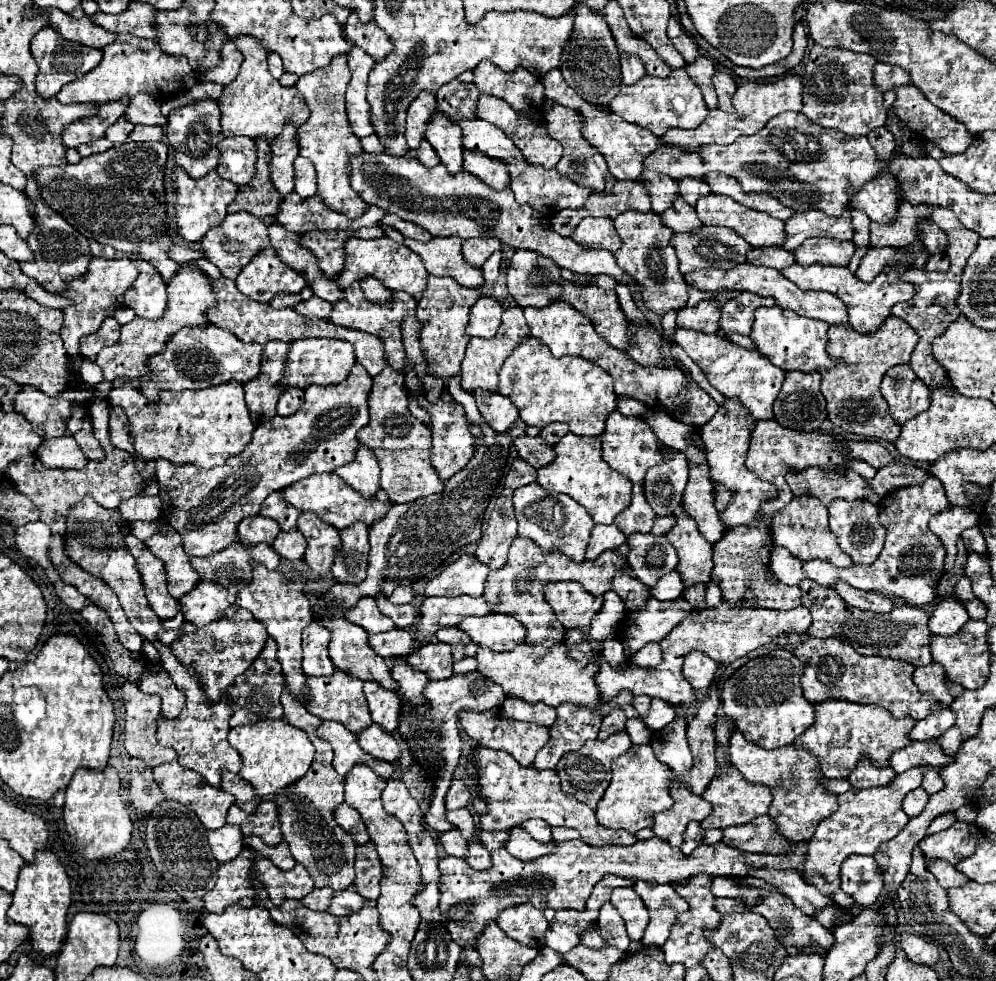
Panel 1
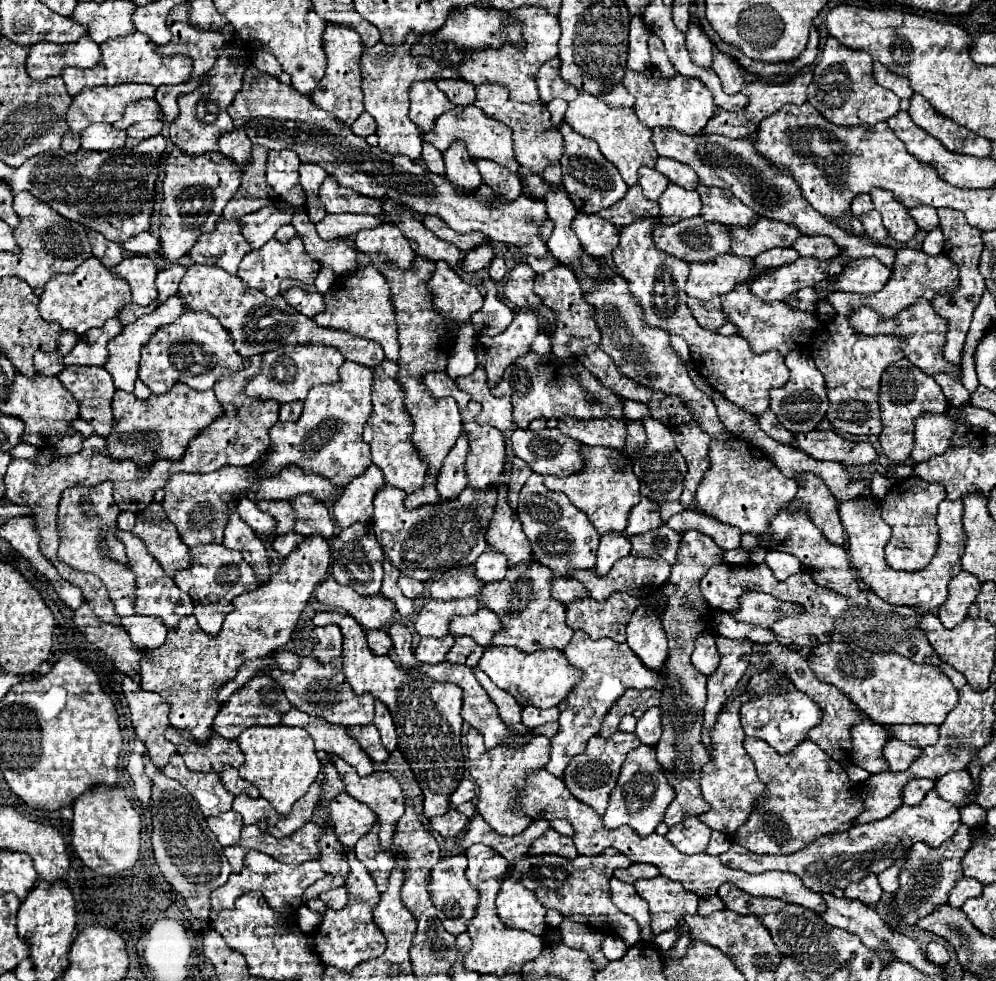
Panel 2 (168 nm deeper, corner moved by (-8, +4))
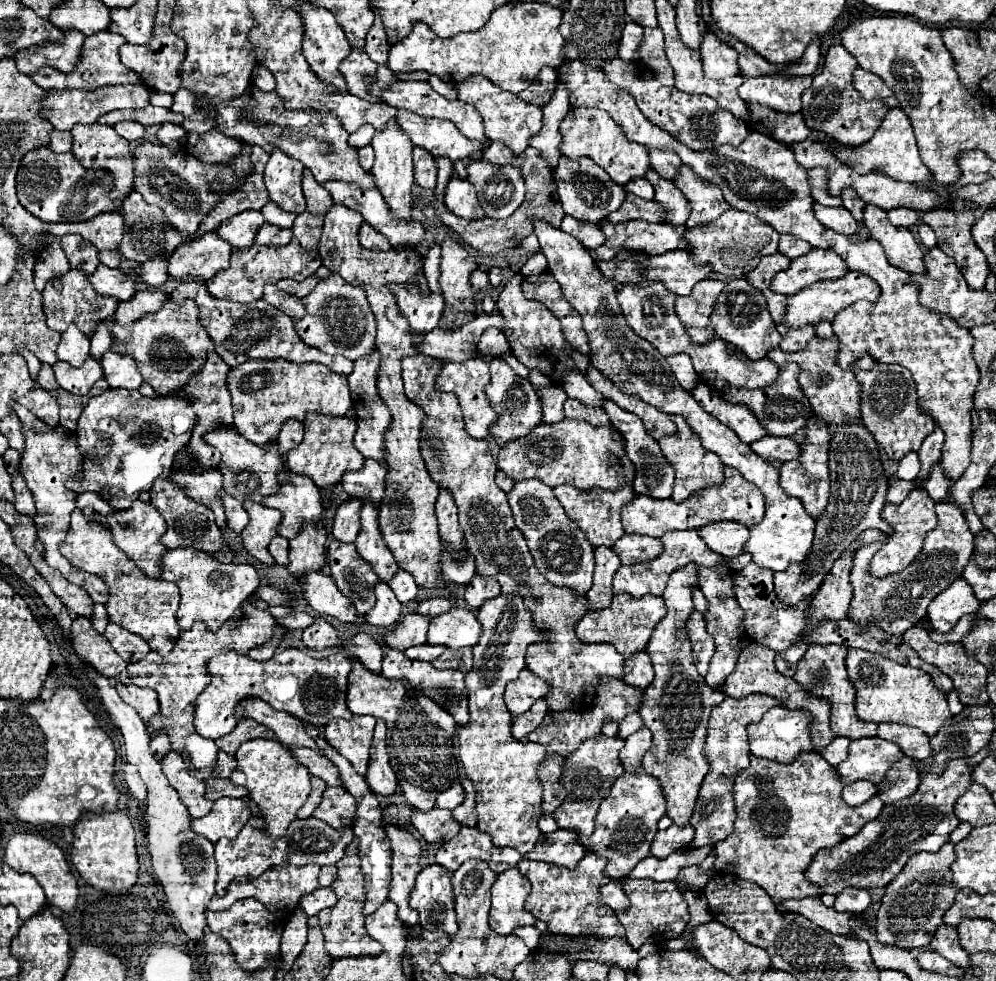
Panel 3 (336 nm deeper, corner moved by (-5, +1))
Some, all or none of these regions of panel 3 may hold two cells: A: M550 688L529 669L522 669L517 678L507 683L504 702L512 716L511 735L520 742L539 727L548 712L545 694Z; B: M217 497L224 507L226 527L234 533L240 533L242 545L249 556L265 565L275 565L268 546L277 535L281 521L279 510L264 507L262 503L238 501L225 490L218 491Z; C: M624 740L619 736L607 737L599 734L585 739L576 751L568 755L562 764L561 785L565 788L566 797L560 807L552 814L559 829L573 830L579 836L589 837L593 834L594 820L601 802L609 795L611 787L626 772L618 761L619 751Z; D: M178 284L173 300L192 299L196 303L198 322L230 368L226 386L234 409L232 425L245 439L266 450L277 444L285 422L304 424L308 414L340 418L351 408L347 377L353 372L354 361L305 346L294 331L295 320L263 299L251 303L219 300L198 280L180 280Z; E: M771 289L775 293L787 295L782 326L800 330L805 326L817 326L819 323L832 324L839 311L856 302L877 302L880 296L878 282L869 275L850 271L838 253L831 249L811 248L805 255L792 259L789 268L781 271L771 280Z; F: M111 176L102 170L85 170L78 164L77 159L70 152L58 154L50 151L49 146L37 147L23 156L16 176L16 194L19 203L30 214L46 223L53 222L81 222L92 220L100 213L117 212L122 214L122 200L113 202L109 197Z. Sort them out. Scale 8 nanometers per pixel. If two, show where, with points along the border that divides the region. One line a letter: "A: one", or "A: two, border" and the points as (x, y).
A: two, border (543, 698), (539, 698), (524, 712), (512, 716)
B: two, border (242, 502), (242, 507), (248, 514), (248, 522), (240, 532)
C: one
D: two, border (230, 368), (250, 358), (284, 358), (298, 363), (320, 362), (346, 377)
E: two, border (849, 269), (838, 278), (816, 280), (804, 286), (796, 293), (787, 295)
F: one

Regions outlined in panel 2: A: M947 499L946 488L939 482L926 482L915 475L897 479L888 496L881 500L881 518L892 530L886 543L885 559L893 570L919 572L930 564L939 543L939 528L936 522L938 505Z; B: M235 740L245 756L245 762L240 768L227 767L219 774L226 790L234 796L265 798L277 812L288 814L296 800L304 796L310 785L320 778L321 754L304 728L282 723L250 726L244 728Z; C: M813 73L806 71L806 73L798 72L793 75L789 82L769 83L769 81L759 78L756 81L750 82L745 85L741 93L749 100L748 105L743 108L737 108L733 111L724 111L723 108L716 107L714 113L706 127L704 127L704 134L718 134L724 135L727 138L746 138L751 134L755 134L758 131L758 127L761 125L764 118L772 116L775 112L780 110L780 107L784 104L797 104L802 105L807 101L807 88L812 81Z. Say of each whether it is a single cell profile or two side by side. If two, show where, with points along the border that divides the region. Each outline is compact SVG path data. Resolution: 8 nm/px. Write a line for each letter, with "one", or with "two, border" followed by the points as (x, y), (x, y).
A: one
B: two, border (237, 768), (237, 772), (257, 789), (260, 796)
C: one

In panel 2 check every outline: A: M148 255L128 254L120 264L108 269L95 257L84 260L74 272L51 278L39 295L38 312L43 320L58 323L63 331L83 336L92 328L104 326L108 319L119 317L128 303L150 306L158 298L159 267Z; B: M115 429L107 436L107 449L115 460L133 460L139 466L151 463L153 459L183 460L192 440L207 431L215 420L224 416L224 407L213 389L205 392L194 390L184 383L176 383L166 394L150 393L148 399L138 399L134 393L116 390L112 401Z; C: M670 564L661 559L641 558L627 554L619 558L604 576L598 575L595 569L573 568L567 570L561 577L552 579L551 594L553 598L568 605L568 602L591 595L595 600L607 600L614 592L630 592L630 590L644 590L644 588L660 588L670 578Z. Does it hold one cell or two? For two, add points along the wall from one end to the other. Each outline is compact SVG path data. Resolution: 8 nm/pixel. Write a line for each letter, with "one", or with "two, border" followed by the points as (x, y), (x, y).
A: two, border (108, 269), (122, 276), (127, 281), (131, 302)
B: one
C: two, border (562, 576), (577, 579), (589, 594)

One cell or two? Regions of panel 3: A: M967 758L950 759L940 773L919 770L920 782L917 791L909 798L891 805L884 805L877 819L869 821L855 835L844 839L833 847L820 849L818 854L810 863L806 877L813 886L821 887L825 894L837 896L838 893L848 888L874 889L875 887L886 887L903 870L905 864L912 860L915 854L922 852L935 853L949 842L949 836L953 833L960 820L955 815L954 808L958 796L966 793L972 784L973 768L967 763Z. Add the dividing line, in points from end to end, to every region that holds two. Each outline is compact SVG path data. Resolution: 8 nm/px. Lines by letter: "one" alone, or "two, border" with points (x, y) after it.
A: one

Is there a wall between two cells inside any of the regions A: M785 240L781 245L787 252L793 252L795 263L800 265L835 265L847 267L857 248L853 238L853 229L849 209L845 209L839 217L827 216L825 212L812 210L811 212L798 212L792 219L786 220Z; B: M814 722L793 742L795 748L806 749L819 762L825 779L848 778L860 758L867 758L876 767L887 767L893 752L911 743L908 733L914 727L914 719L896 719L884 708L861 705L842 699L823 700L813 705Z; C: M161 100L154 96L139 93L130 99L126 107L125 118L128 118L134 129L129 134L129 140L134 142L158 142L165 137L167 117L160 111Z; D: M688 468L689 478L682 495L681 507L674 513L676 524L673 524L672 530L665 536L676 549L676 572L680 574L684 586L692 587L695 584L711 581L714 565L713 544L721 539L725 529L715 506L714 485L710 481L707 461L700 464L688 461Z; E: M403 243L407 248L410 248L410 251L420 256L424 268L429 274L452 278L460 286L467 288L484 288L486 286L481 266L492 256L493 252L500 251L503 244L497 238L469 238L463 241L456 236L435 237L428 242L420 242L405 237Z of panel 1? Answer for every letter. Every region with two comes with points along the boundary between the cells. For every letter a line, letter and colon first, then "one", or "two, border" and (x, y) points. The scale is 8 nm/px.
A: two, border (850, 241), (815, 236), (806, 239), (793, 252)
B: one
C: two, border (135, 125), (141, 123), (159, 125), (163, 128)
D: two, border (680, 507), (695, 521), (699, 532), (712, 545)
E: two, border (463, 241), (460, 248), (463, 259), (471, 265), (480, 268)

